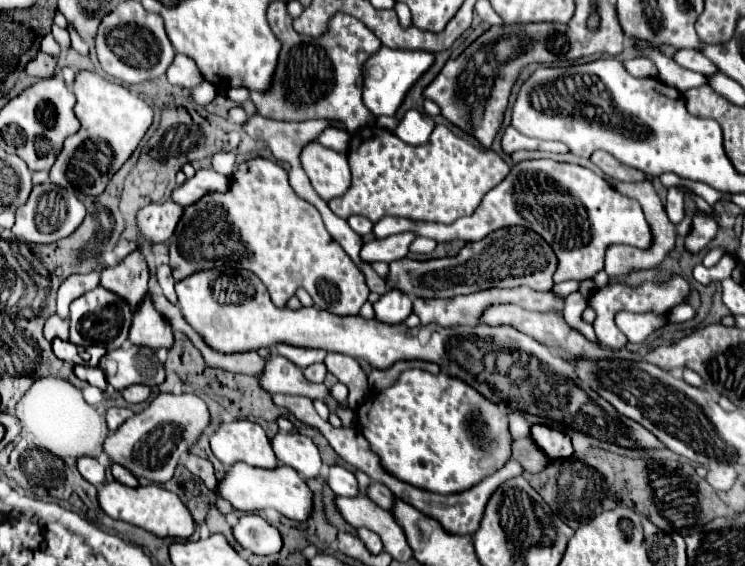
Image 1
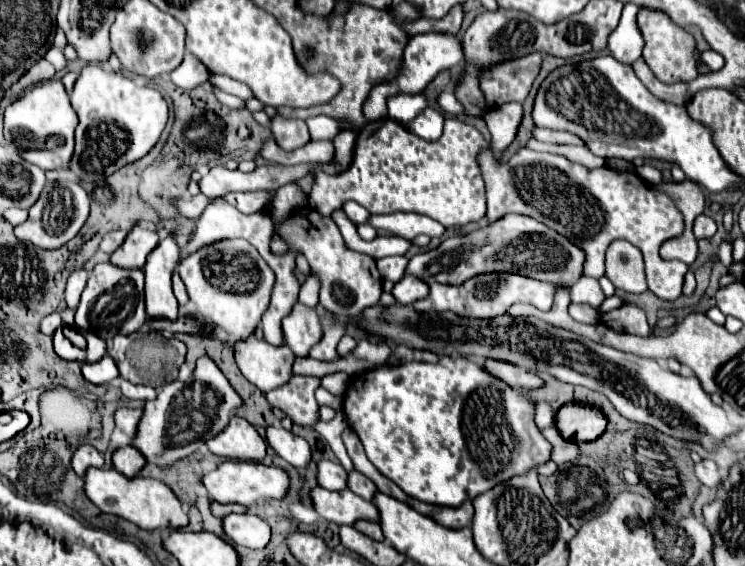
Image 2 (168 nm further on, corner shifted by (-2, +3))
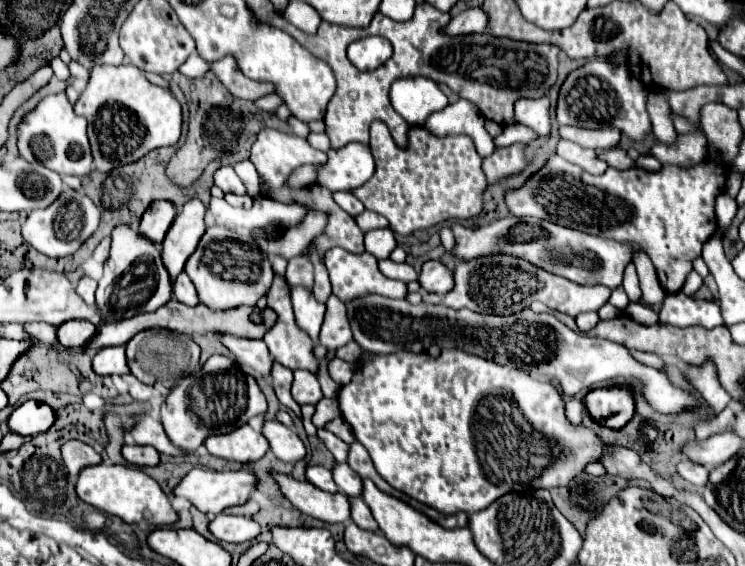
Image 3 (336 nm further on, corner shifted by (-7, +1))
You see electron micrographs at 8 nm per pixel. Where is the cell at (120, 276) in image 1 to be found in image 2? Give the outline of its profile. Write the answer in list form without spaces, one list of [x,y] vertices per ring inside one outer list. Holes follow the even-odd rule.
[[[135,223],[133,229],[127,233],[125,241],[119,245],[119,249],[111,255],[111,263],[129,269],[143,267],[147,255],[157,247],[157,243],[159,243],[157,231],[143,229],[139,227],[139,223]]]

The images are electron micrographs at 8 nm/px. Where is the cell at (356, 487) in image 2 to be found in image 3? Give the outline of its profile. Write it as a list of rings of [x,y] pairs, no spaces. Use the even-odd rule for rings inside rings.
[[[336,463],[332,473],[334,473],[334,481],[336,481],[340,493],[346,493],[348,497],[360,497],[362,495],[362,479],[354,469],[350,469],[350,465],[338,465]]]

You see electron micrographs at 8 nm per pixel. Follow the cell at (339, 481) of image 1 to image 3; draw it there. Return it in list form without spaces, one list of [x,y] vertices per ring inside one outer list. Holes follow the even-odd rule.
[[[310,465],[306,469],[306,477],[312,485],[316,485],[318,489],[324,489],[328,493],[338,493],[338,487],[332,479],[332,471],[326,469],[326,467],[320,467],[320,465]]]

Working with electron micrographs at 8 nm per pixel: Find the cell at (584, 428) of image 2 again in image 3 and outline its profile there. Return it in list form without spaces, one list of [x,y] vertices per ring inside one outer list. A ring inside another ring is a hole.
[[[620,387],[594,389],[584,397],[584,405],[596,423],[610,429],[622,429],[634,413],[632,395]]]

